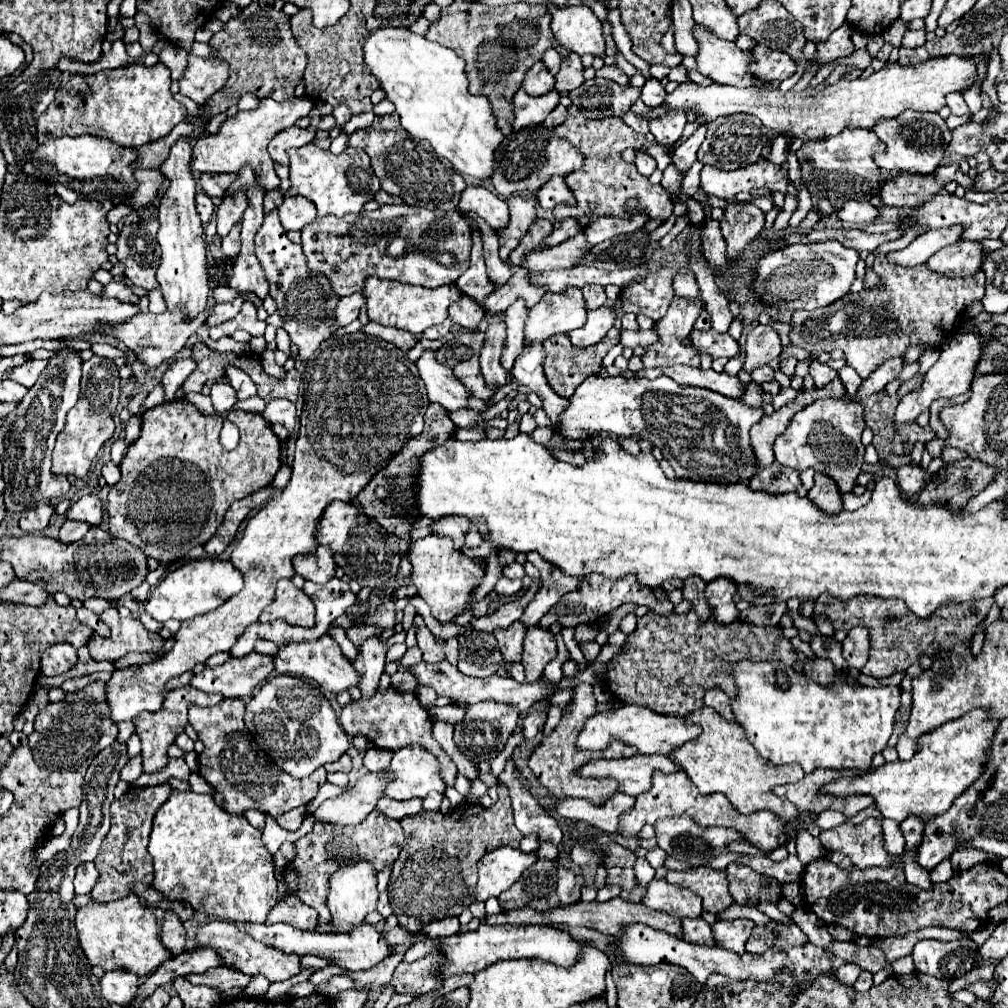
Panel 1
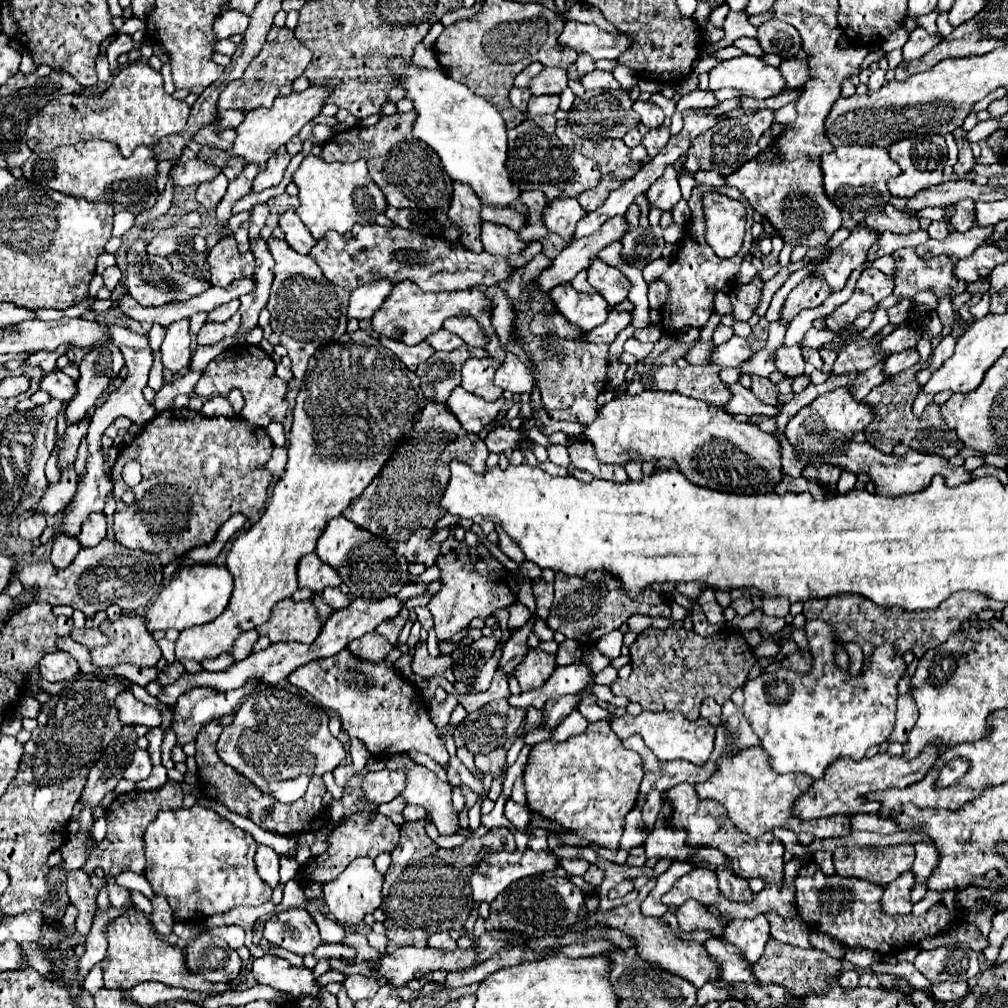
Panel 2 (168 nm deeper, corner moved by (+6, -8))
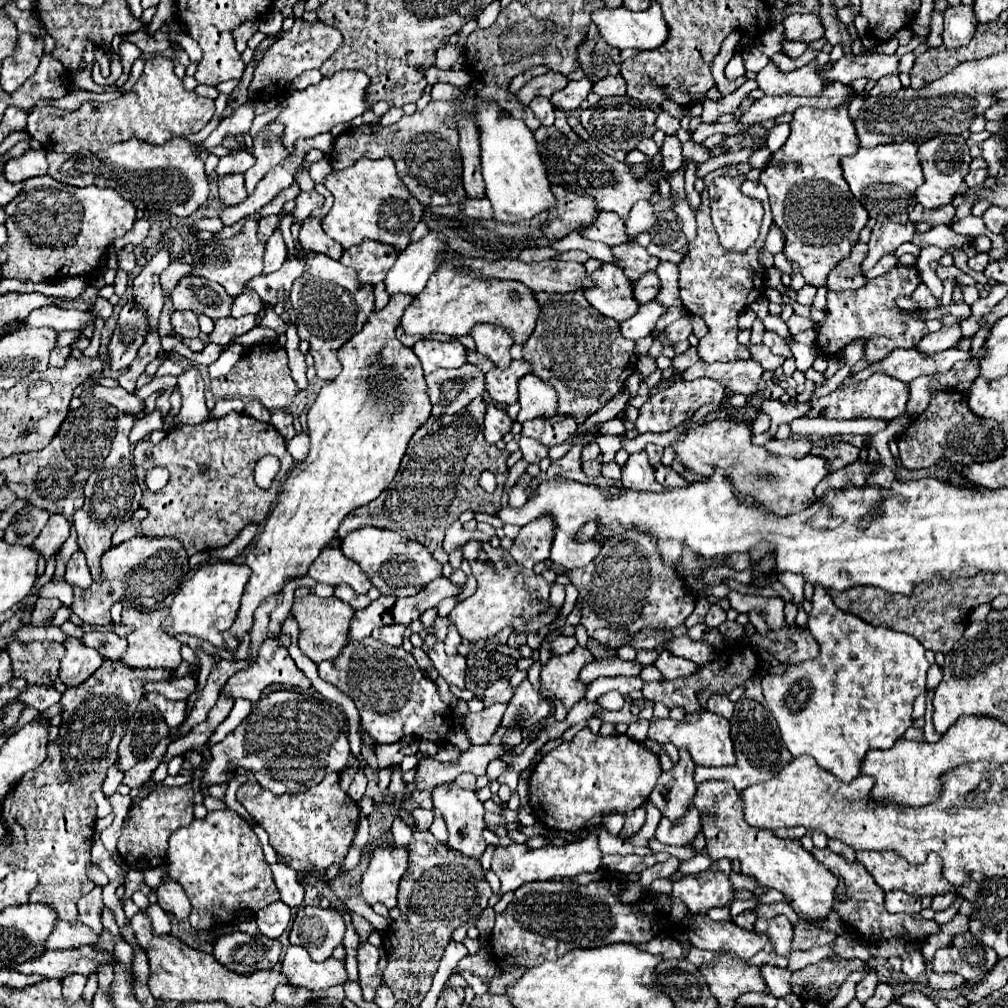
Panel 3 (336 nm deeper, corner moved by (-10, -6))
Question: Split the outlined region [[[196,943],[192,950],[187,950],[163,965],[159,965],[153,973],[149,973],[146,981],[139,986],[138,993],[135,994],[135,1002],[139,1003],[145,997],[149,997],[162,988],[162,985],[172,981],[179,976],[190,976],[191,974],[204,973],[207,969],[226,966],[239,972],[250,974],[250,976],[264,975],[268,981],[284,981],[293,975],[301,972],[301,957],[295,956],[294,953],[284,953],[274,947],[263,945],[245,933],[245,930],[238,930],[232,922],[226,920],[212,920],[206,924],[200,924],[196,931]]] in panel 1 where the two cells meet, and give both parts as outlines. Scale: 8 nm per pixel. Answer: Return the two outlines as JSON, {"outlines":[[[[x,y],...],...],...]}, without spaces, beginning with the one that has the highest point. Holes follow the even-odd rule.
{"outlines":[[[[212,920],[206,924],[200,924],[196,931],[195,946],[199,948],[212,948],[223,961],[223,966],[239,972],[250,974],[250,976],[264,975],[268,981],[284,981],[293,975],[301,972],[301,957],[294,953],[284,953],[274,947],[263,945],[245,933],[245,930],[238,930],[232,922],[226,920]]],[[[194,946],[192,950],[187,950],[163,965],[159,965],[153,973],[149,973],[146,981],[139,986],[138,993],[135,994],[135,1002],[139,1003],[145,997],[149,997],[162,988],[162,985],[172,981],[179,976],[190,976],[191,974],[204,973],[207,969],[223,966],[223,961],[212,948],[199,948]]]]}

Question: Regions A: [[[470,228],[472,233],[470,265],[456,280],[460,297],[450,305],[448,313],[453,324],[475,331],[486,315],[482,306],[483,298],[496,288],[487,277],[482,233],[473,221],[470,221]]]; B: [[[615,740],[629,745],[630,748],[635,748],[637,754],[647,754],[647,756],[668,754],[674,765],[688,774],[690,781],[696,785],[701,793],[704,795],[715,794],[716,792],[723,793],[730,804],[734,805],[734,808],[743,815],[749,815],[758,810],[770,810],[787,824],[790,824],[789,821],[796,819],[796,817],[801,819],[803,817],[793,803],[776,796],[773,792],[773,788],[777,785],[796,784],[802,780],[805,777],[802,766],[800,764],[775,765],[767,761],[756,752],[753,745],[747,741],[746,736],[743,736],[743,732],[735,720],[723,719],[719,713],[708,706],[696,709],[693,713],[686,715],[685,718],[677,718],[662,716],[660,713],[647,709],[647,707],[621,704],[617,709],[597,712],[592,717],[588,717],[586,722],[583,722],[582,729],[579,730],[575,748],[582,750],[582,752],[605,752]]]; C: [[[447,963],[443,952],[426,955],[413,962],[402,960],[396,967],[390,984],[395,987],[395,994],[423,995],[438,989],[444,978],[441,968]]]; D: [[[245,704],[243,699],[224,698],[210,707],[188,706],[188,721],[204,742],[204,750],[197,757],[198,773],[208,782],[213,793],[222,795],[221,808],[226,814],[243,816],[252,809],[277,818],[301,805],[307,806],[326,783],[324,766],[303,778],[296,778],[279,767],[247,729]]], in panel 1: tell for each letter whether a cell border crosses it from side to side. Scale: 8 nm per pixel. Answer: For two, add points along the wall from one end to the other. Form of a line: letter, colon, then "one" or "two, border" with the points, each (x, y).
A: two, border (460, 289), (471, 296), (481, 304)
B: two, border (685, 718), (690, 724), (695, 724), (700, 731), (685, 743), (679, 744), (669, 754)
C: one
D: one

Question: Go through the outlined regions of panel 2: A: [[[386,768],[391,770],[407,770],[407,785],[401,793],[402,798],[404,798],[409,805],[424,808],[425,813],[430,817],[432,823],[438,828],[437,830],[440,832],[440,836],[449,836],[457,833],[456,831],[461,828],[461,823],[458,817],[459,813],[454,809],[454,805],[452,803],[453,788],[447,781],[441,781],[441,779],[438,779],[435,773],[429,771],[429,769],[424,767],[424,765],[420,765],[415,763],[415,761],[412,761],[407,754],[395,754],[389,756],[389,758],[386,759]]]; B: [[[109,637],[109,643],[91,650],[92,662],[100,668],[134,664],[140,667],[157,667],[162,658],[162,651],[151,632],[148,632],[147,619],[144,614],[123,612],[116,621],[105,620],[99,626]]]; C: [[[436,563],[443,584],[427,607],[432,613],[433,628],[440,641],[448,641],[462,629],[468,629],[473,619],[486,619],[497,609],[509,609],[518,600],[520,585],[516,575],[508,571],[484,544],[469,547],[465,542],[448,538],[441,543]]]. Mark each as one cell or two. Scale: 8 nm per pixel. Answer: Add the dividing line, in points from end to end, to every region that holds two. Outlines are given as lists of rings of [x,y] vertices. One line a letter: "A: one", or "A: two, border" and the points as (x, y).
A: one
B: one
C: one

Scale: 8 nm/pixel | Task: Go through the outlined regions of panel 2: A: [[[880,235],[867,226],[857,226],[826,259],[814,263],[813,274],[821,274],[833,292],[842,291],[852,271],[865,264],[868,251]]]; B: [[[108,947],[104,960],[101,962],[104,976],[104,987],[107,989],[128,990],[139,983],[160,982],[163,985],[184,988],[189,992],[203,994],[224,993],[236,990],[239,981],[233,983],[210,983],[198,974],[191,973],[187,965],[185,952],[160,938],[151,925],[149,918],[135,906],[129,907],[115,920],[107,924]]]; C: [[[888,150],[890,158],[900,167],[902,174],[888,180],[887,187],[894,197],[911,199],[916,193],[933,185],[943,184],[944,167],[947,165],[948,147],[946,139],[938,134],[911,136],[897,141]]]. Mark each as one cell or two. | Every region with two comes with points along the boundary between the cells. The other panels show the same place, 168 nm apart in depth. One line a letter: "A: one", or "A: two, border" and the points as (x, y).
A: one
B: one
C: one

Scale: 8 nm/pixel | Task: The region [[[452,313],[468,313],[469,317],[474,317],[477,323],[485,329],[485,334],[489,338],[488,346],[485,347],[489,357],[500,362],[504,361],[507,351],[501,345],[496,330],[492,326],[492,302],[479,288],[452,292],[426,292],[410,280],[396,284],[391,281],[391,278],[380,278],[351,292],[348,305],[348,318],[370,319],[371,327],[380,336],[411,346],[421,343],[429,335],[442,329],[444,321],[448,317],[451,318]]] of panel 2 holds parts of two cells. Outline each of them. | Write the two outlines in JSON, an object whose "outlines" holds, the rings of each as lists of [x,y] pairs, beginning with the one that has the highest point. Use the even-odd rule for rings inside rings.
{"outlines":[[[[380,278],[356,288],[349,299],[348,318],[371,320],[387,297],[391,296],[395,285],[396,282],[391,281],[391,278]]],[[[401,281],[395,285],[395,288],[392,288],[391,296],[387,297],[387,300],[372,317],[371,327],[380,336],[412,346],[421,343],[429,335],[442,329],[444,321],[448,317],[451,318],[452,313],[468,313],[469,317],[474,317],[477,323],[485,329],[485,334],[489,338],[488,346],[485,347],[489,357],[500,362],[504,361],[507,351],[501,345],[496,330],[492,326],[492,302],[479,288],[452,292],[426,292],[422,291],[413,281]]]]}

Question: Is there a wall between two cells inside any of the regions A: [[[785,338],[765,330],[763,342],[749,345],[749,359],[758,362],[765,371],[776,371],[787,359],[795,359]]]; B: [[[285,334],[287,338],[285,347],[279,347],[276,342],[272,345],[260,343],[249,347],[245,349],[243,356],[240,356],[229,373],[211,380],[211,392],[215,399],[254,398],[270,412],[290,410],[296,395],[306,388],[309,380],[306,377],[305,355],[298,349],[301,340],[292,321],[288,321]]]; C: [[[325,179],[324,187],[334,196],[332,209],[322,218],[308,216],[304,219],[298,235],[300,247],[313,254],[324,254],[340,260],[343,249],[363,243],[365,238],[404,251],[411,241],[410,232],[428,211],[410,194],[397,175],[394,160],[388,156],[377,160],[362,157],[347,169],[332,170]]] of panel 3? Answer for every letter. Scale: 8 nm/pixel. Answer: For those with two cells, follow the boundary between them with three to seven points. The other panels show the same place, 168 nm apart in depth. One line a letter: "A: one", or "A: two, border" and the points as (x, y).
A: two, border (763, 341), (775, 354), (785, 359)
B: two, border (284, 347), (291, 378), (297, 384), (299, 390)
C: two, border (321, 218), (320, 224), (325, 233), (343, 248)

